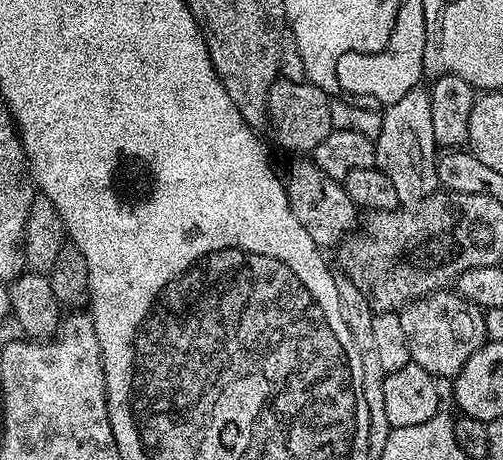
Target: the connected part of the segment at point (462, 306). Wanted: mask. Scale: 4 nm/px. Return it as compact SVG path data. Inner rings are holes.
M430 291L425 297L409 301L399 310L399 315L410 347L411 364L422 367L437 378L454 379L462 371L466 359L485 344L484 314L485 310L462 299L455 291Z

